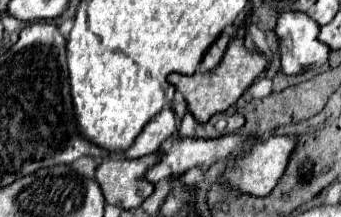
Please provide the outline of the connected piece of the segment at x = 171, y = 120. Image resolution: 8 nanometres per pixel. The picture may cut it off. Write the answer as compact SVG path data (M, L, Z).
M164 107L158 115L154 115L154 119L148 121L148 125L138 135L138 141L134 141L134 145L126 149L126 153L120 153L120 157L138 159L156 153L160 145L174 135L174 131L176 131L176 115L170 107Z

